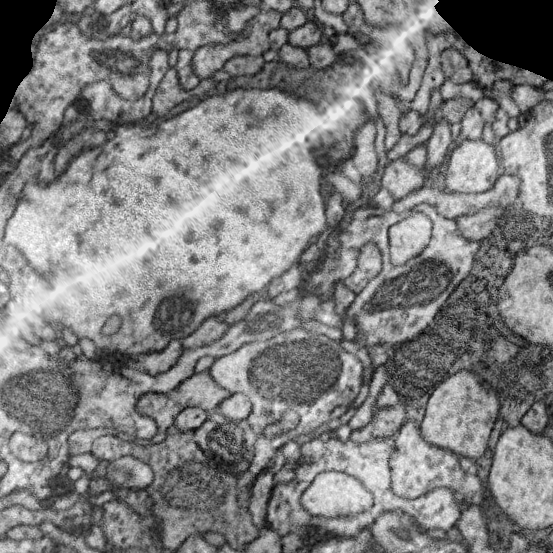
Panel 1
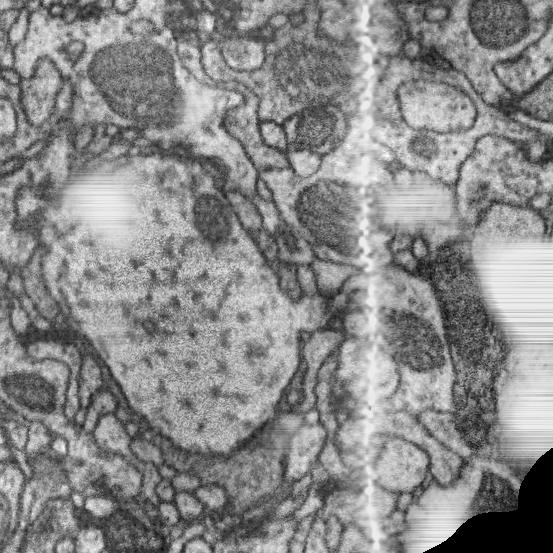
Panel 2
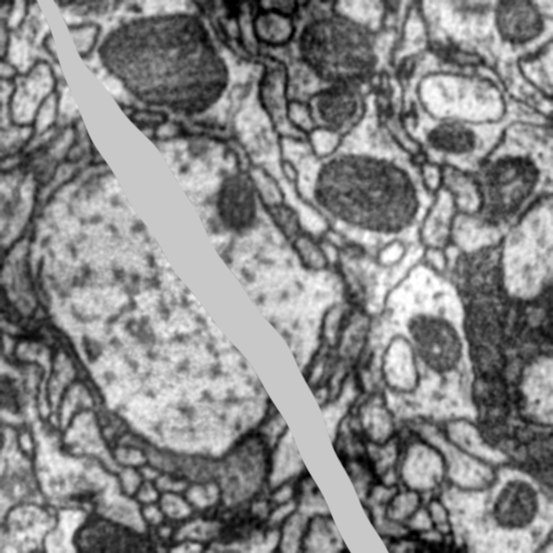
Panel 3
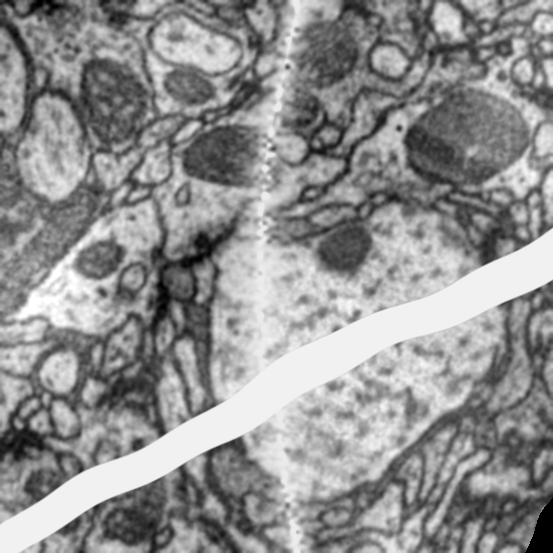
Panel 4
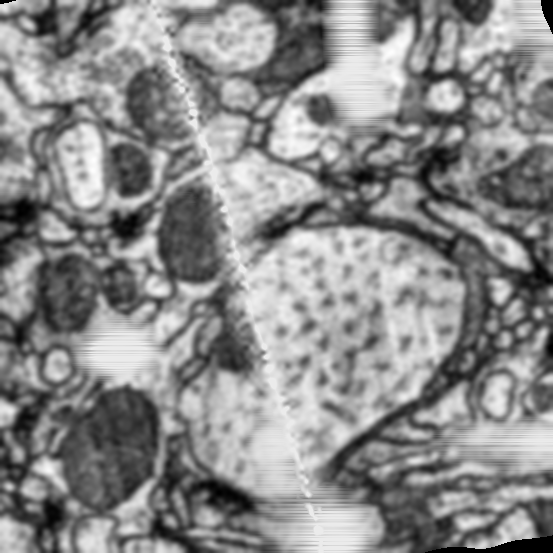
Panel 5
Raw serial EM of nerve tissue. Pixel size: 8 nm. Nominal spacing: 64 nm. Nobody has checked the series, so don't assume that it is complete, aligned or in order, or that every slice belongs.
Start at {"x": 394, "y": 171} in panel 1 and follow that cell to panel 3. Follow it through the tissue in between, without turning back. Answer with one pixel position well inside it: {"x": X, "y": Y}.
{"x": 376, "y": 422}

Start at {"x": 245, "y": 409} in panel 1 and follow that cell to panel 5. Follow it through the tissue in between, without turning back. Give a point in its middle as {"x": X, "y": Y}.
{"x": 158, "y": 286}

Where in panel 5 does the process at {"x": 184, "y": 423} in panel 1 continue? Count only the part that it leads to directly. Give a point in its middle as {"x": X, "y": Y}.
{"x": 139, "y": 315}

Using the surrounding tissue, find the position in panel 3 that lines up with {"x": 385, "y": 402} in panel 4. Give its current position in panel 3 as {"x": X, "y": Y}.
{"x": 129, "y": 336}

